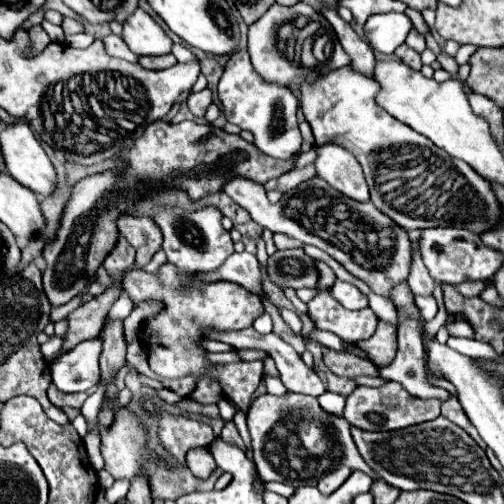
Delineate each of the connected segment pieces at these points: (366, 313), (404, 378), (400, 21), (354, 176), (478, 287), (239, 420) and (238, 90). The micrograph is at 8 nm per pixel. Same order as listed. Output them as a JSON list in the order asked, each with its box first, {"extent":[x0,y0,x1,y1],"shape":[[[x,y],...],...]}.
[{"extent":[308,259,378,343],"shape":[[[314,259],[314,265],[320,279],[316,285],[314,299],[308,301],[308,309],[316,321],[316,327],[324,331],[332,331],[344,341],[354,341],[354,343],[372,337],[378,325],[378,317],[374,315],[374,311],[372,309],[362,309],[362,311],[344,309],[330,295],[330,289],[336,281],[334,271],[324,261],[318,261],[318,259]]]},{"extent":[378,281,450,401],"shape":[[[404,281],[404,285],[398,285],[396,289],[392,289],[392,301],[394,301],[396,309],[402,311],[402,313],[398,313],[398,353],[396,353],[396,359],[388,367],[378,369],[378,377],[400,383],[414,397],[438,397],[438,399],[446,401],[450,397],[450,393],[446,389],[432,387],[426,381],[424,361],[422,361],[422,333],[420,333],[420,321],[416,321],[416,317],[420,317],[420,313],[416,311],[414,293],[410,291],[406,281]]]},{"extent":[364,11,412,55],"shape":[[[390,11],[390,13],[370,17],[364,29],[366,29],[366,37],[372,49],[390,55],[396,51],[396,47],[404,43],[406,35],[412,29],[412,21],[404,13]]]},{"extent":[316,145,368,201],"shape":[[[316,145],[316,171],[334,189],[354,201],[368,201],[368,185],[360,163],[340,145]]]},{"extent":[456,281,486,297],"shape":[[[474,281],[474,283],[460,283],[456,285],[456,289],[464,295],[464,297],[478,297],[484,289],[486,289],[486,281]]]},{"extent":[234,411,251,451],"shape":[[[240,411],[234,416],[234,425],[236,425],[236,429],[238,429],[238,433],[242,437],[247,451],[251,451],[251,438],[246,424],[246,417]]]},{"extent":[218,49,302,159],"shape":[[[246,49],[234,51],[230,55],[224,75],[218,83],[218,99],[222,103],[222,113],[228,119],[228,123],[234,123],[240,129],[250,131],[254,135],[256,149],[260,151],[272,149],[272,157],[278,159],[288,159],[300,149],[302,137],[296,121],[296,111],[298,111],[296,95],[284,85],[272,85],[264,81],[254,71]]]}]

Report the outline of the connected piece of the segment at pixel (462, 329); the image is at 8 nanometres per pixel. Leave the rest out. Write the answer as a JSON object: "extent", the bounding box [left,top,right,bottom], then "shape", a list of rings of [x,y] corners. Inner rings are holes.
{"extent":[446,321,472,337],"shape":[[[466,321],[446,323],[446,329],[448,329],[450,337],[472,337],[472,327]]]}

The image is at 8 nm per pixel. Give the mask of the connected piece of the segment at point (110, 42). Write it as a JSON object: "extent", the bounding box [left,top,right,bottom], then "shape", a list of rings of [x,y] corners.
{"extent":[102,33,138,63],"shape":[[[110,33],[108,37],[102,39],[102,43],[104,43],[106,53],[108,53],[110,57],[122,57],[122,59],[126,59],[126,61],[130,61],[130,63],[136,63],[138,57],[128,49],[128,45],[122,41],[122,37]]]}

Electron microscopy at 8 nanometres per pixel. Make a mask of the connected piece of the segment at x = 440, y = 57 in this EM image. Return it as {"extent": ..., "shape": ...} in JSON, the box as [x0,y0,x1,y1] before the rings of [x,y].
{"extent":[436,52,459,79],"shape":[[[441,52],[436,56],[436,60],[441,64],[443,69],[447,70],[449,73],[452,73],[452,75],[454,75],[454,79],[456,79],[456,75],[458,75],[459,72],[459,66],[453,57]]]}

